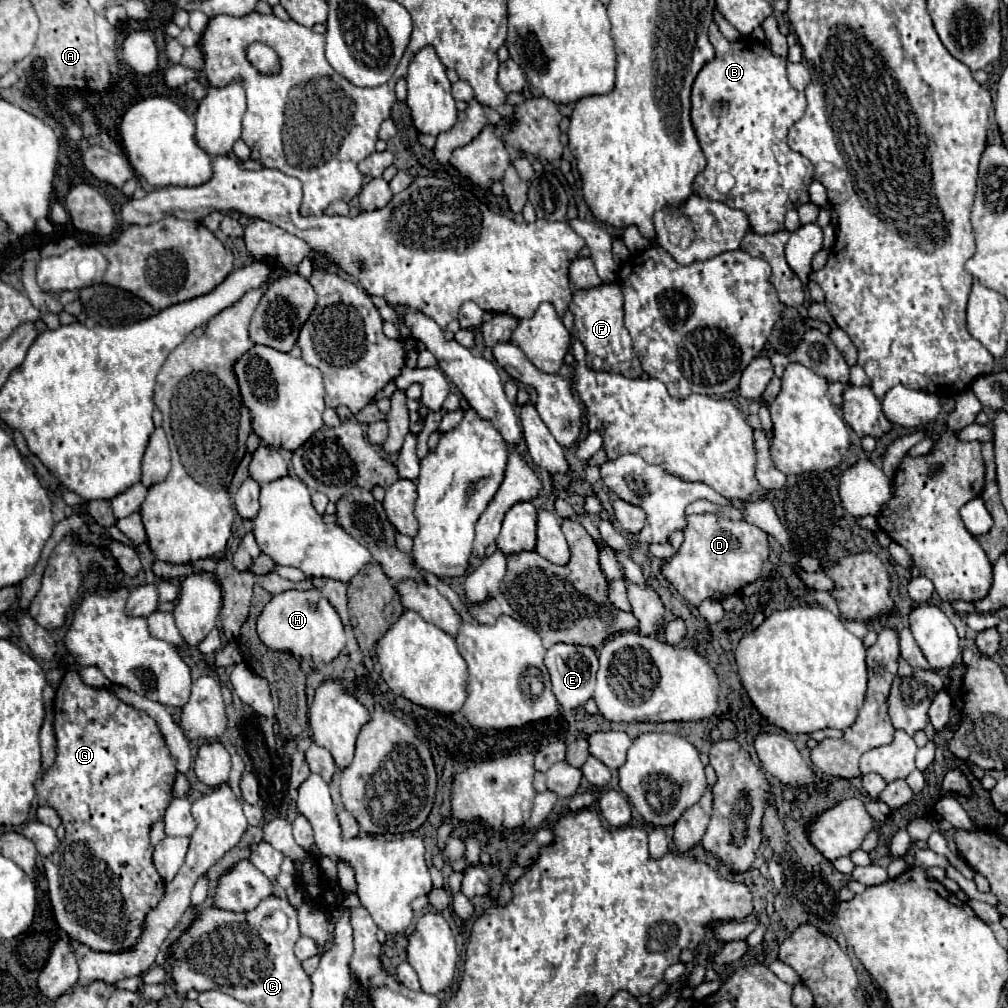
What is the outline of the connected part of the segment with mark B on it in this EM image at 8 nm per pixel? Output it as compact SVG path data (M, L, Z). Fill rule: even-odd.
M714 22L708 28L708 38L716 50L716 56L702 66L692 86L692 126L708 160L706 170L694 180L694 194L724 202L730 208L744 210L756 234L780 232L784 230L784 214L808 202L808 186L814 180L814 166L810 164L810 160L790 150L790 146L786 144L788 128L804 114L804 92L798 92L790 86L786 78L786 58L774 56L770 48L766 48L758 40L728 42ZM722 172L734 176L734 188L726 194L716 188L716 178Z

